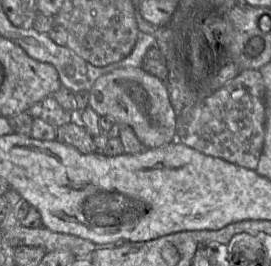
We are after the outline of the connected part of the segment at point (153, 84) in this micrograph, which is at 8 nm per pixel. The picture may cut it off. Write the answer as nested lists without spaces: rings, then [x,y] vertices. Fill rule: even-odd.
[[[141,67],[116,69],[100,76],[89,90],[88,107],[99,116],[110,117],[115,124],[130,126],[147,149],[157,148],[177,139],[176,114],[165,83]]]

